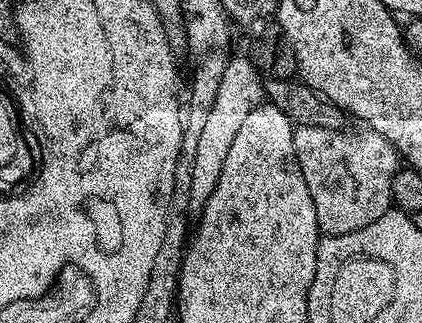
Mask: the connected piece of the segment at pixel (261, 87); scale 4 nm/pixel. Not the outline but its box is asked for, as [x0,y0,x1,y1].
[189,54,265,213]

